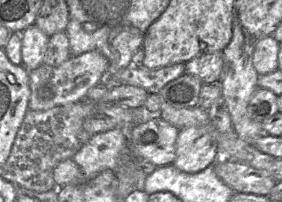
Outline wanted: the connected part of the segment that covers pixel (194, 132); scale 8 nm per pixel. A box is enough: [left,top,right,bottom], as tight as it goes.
[173,126,219,174]

